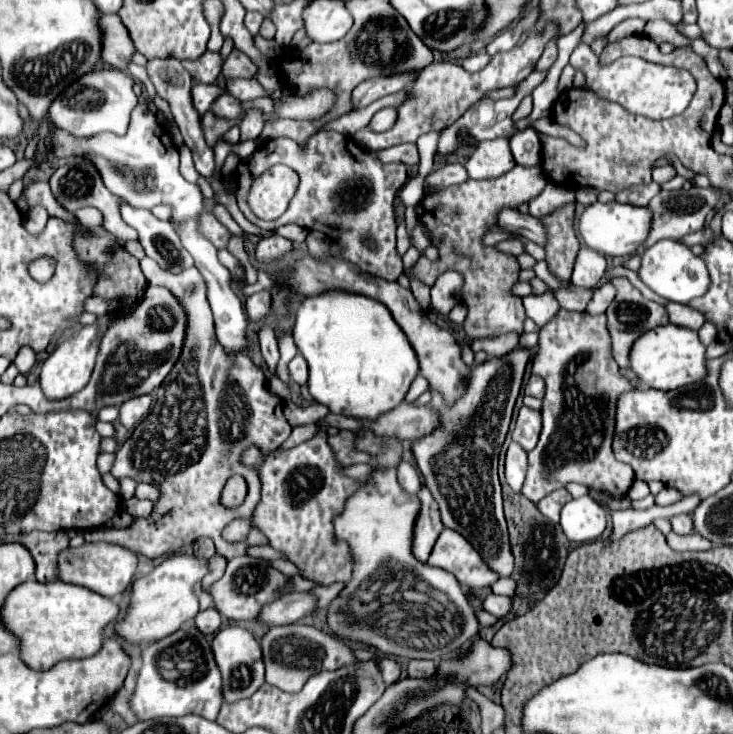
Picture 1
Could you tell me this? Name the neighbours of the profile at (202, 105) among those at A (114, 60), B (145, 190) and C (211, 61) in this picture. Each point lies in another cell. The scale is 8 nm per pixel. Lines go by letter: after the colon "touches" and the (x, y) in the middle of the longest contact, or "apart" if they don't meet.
A: apart
B: apart
C: touches (204, 82)

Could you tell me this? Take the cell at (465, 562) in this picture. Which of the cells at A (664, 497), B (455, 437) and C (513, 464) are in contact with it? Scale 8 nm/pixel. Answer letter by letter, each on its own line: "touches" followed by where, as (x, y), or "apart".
A: apart
B: touches (475, 548)
C: apart

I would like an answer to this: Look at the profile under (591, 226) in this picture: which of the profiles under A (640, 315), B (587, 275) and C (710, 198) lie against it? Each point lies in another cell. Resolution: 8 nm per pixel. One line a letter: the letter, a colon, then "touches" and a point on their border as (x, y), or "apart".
A: apart
B: touches (596, 251)
C: touches (649, 227)

